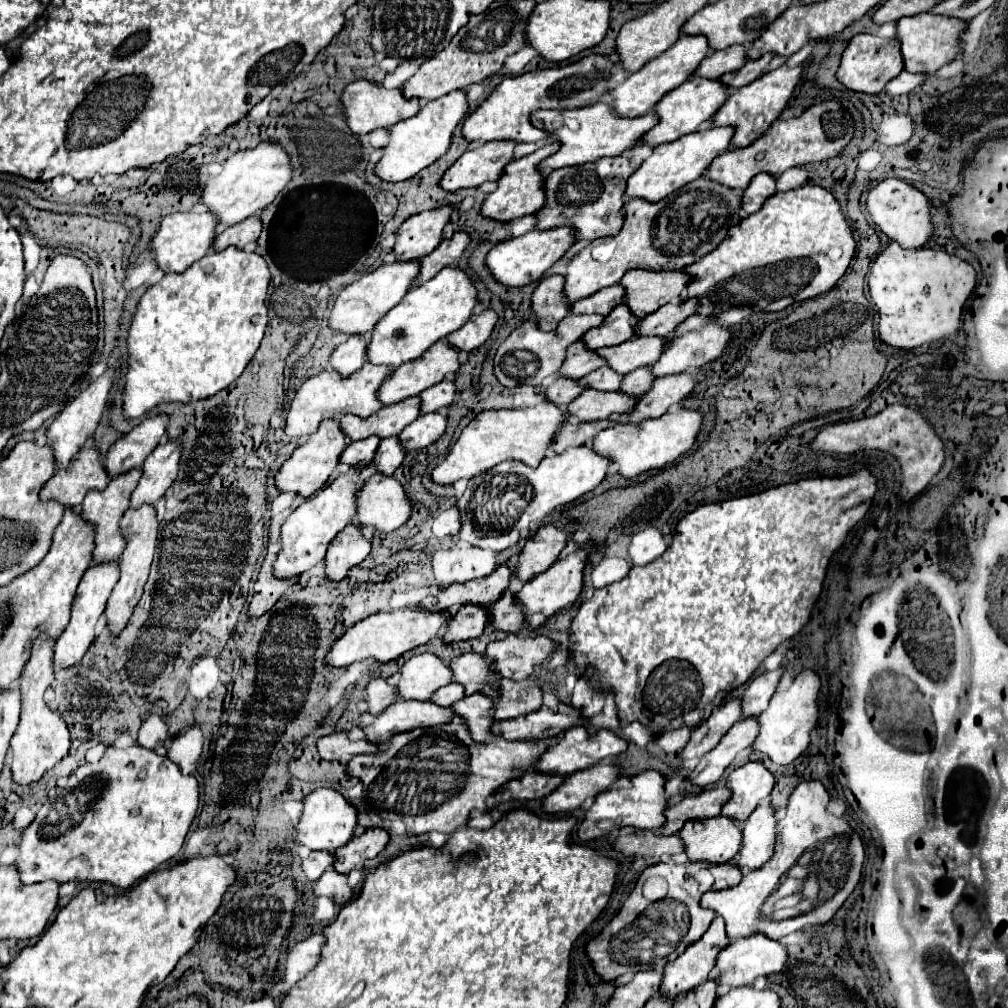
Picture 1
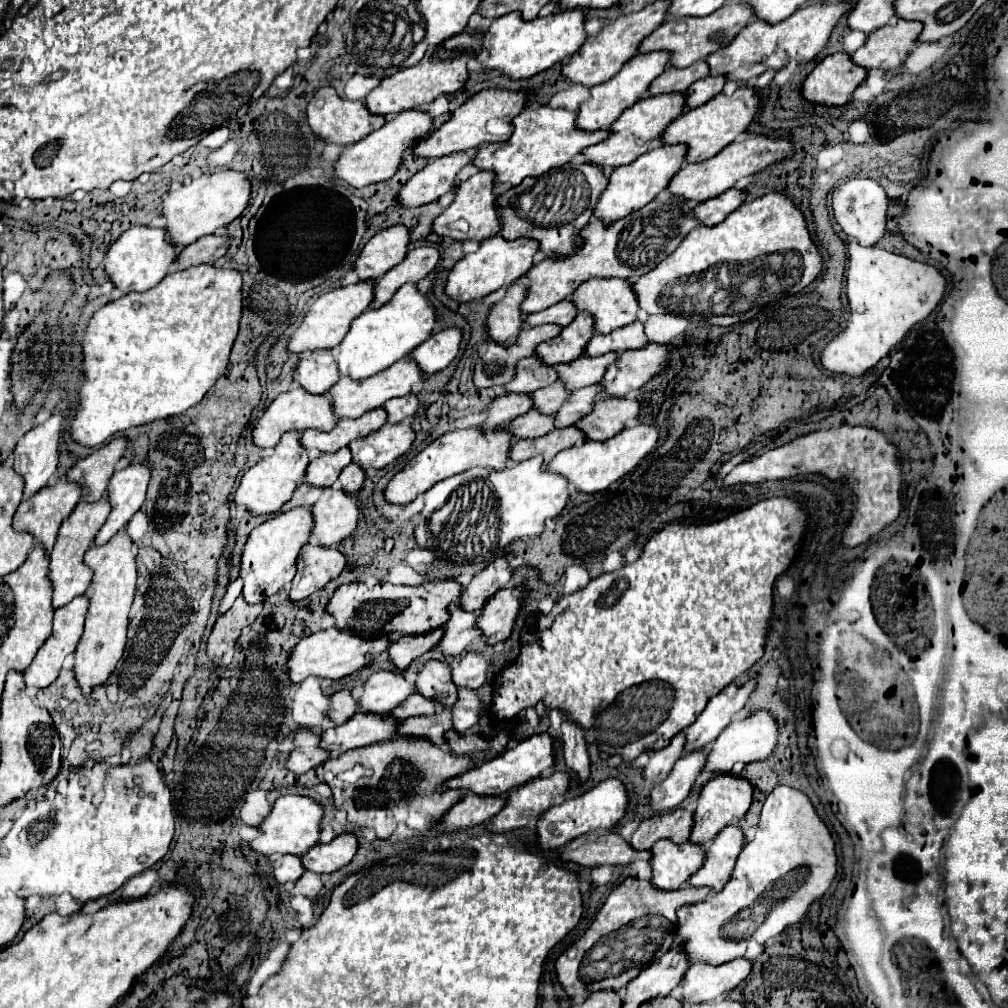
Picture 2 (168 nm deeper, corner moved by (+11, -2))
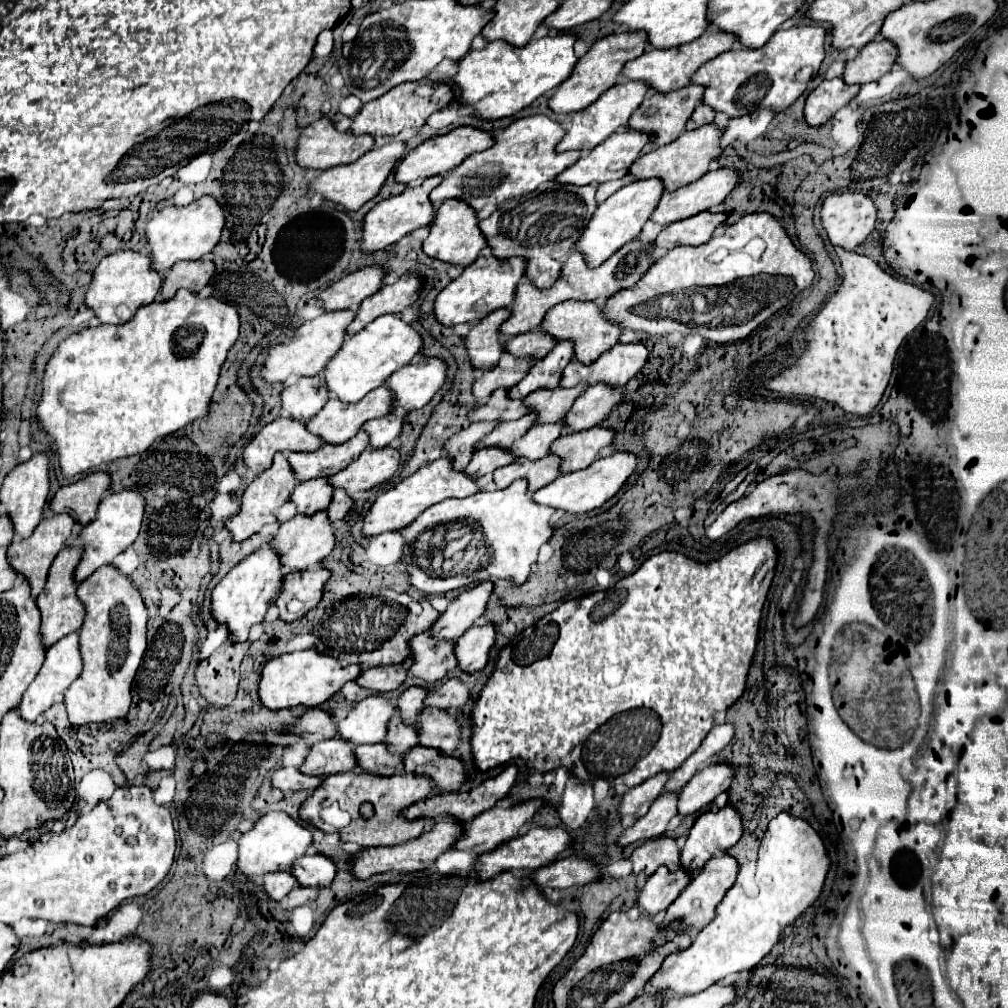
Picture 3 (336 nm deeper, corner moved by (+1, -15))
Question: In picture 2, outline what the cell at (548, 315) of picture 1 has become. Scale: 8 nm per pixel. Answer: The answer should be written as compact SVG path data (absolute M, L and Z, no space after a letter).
M514 282L508 288L508 294L492 306L486 326L494 342L500 344L516 342L520 330L526 324L526 314L522 312L522 302L526 300L526 294L528 294L528 286Z

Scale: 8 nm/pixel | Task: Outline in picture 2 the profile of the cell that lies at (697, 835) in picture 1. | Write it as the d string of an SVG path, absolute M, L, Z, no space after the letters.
M668 838L652 846L652 884L660 890L686 888L692 874L696 874L706 860L706 850L700 844L674 844Z

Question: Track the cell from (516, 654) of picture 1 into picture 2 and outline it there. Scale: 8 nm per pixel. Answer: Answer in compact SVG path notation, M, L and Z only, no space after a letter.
M468 652L460 660L460 664L452 668L452 680L456 682L456 686L466 686L466 688L478 690L486 682L490 666L492 666L492 662L484 654Z

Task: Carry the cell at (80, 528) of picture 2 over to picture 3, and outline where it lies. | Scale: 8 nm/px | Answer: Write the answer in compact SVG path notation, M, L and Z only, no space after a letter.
M64 547L56 555L56 559L54 559L50 571L48 571L44 591L36 597L36 605L38 605L40 615L42 615L40 639L42 639L42 645L46 649L52 647L54 643L58 643L62 637L78 631L82 621L84 621L84 607L76 597L76 583L74 583L74 567L76 567L76 563L78 563L78 549Z

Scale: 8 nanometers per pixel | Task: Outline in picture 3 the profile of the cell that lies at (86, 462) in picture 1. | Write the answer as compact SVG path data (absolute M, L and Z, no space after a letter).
M60 513L60 515L54 515L48 521L40 521L40 525L34 529L34 533L28 539L22 539L22 541L14 539L10 543L8 553L6 553L6 557L10 561L10 567L28 581L32 597L38 597L38 593L44 589L46 571L50 569L50 563L56 559L56 555L62 551L64 543L72 535L72 525L74 525L74 519L66 513Z

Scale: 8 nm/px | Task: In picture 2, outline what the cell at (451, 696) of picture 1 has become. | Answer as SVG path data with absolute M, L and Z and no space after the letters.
M412 694L412 698L408 698L408 702L396 706L396 710L392 710L390 714L394 718L406 720L412 716L432 716L438 710L438 702L434 702L432 698L424 698L422 694Z

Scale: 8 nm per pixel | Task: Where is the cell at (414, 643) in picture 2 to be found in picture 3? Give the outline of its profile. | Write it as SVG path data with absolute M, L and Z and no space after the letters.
M406 661L400 665L390 665L390 667L372 667L368 671L362 671L354 683L360 685L362 689L370 689L376 693L386 693L392 689L398 689L400 683L406 679Z

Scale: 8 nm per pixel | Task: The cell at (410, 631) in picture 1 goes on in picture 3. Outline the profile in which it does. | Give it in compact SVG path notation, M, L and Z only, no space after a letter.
M314 649L284 653L280 657L272 657L260 675L258 697L260 703L272 711L288 709L288 707L318 707L326 699L330 699L344 683L356 679L360 675L360 667L342 665L338 659L330 659L330 655L318 655Z

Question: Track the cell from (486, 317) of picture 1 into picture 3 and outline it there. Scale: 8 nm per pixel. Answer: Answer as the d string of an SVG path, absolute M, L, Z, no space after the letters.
M420 359L420 363L416 363L416 365L406 365L406 367L394 371L390 375L390 379L386 379L386 383L384 383L392 393L390 411L396 411L396 409L414 411L414 409L424 407L434 397L434 393L444 385L444 381L446 381L446 365L440 359Z

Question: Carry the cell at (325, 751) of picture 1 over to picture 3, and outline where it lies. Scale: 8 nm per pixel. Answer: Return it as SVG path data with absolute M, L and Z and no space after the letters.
M286 767L286 769L278 769L272 775L272 787L288 793L288 791L300 791L300 789L314 789L318 787L320 777L310 777L310 775L302 775L296 767Z

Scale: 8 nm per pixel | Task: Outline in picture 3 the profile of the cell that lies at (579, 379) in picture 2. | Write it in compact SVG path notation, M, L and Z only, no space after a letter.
M572 387L572 389L546 389L546 391L536 391L534 395L528 395L526 399L522 399L522 403L526 407L530 407L532 413L538 415L538 423L556 423L564 413L566 407L570 407L570 403L574 403L574 399L584 391L586 387Z

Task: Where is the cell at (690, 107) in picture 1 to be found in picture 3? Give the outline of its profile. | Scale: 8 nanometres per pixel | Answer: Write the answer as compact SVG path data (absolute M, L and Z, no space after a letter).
M630 129L616 131L614 135L610 135L610 139L606 139L604 143L594 147L588 155L580 157L574 165L570 165L566 171L562 171L554 181L558 185L592 185L592 183L604 183L604 181L612 181L612 179L624 179L630 165L640 157L646 141L648 141L648 137L644 133L630 131Z

